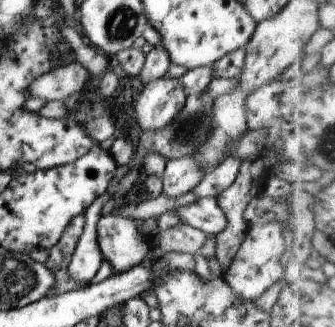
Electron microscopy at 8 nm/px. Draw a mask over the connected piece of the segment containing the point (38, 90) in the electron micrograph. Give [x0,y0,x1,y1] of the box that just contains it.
[27,60,87,102]

